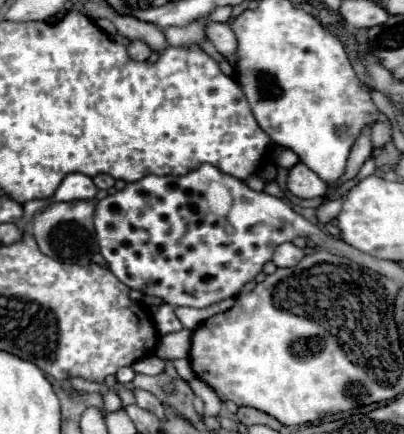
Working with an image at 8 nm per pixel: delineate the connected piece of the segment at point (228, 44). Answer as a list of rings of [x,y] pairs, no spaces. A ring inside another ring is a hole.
[[[208,24],[206,26],[208,40],[216,46],[216,50],[230,62],[236,64],[238,60],[238,40],[228,24]]]

